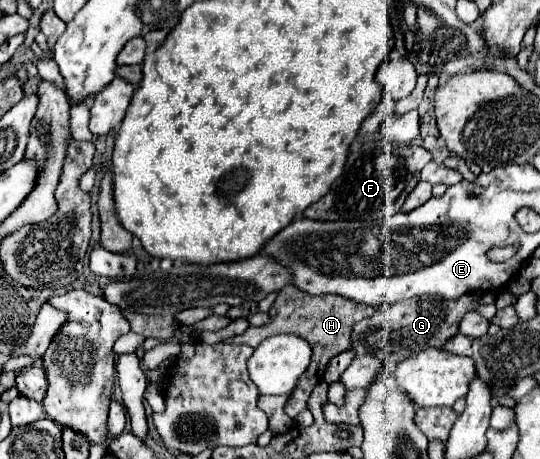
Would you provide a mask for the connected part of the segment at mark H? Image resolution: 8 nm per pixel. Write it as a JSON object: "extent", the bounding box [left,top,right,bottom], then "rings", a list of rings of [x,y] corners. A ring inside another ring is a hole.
{"extent":[222,284,378,418],"rings":[[[288,284],[278,292],[278,298],[270,308],[270,316],[272,316],[270,324],[260,326],[260,328],[248,328],[244,334],[232,336],[232,338],[222,340],[222,342],[226,342],[226,344],[248,344],[248,346],[256,348],[264,338],[268,338],[272,334],[282,334],[282,332],[288,334],[290,332],[290,334],[302,336],[304,340],[308,340],[312,344],[312,352],[314,352],[312,354],[312,364],[310,364],[308,372],[304,372],[304,376],[300,378],[300,384],[294,388],[294,392],[290,394],[290,398],[284,406],[284,412],[290,418],[296,418],[302,410],[306,410],[306,402],[308,402],[314,386],[320,382],[320,374],[324,374],[330,358],[352,348],[352,328],[354,328],[354,324],[364,320],[364,318],[370,318],[376,310],[378,310],[376,306],[360,304],[360,302],[354,302],[354,300],[338,296],[338,294],[312,296],[304,290]]]}

